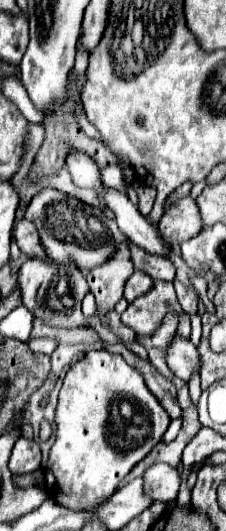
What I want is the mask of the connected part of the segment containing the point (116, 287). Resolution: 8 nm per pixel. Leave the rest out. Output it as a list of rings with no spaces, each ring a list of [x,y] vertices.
[[[120,248],[112,260],[100,264],[100,268],[92,268],[88,272],[90,292],[96,296],[96,316],[108,310],[114,310],[116,302],[122,298],[124,284],[128,276],[134,272],[128,248]]]

